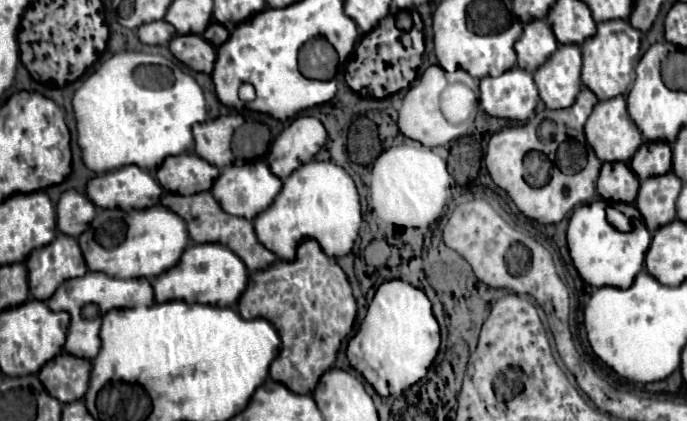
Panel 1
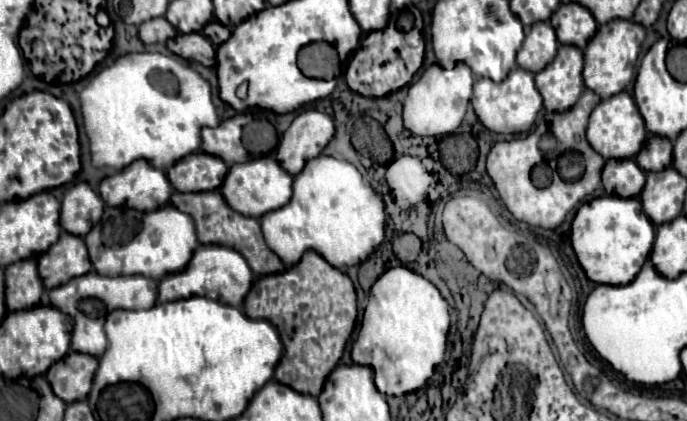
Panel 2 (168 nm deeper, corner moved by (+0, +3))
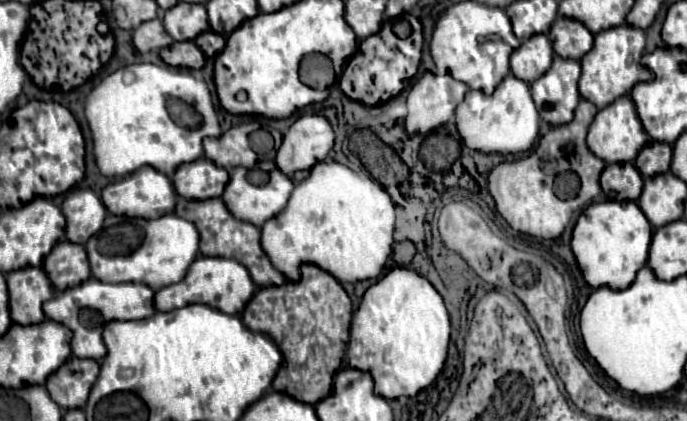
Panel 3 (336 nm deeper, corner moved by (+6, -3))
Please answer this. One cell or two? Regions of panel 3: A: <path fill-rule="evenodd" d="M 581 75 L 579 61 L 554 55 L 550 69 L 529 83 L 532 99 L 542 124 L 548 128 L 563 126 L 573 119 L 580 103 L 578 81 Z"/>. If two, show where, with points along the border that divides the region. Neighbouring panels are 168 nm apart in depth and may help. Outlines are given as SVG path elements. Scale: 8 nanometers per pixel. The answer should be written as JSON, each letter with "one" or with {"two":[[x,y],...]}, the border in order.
{"A":"one"}

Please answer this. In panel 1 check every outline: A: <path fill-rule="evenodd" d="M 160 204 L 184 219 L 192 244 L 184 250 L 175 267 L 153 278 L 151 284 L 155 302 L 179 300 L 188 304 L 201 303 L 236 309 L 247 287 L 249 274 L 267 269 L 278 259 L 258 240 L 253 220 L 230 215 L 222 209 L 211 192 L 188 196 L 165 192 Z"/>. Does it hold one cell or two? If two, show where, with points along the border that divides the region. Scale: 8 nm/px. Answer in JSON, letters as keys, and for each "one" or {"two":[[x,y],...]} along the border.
{"A":{"two":[[192,243],[218,242],[223,244],[242,260],[250,272]]}}

